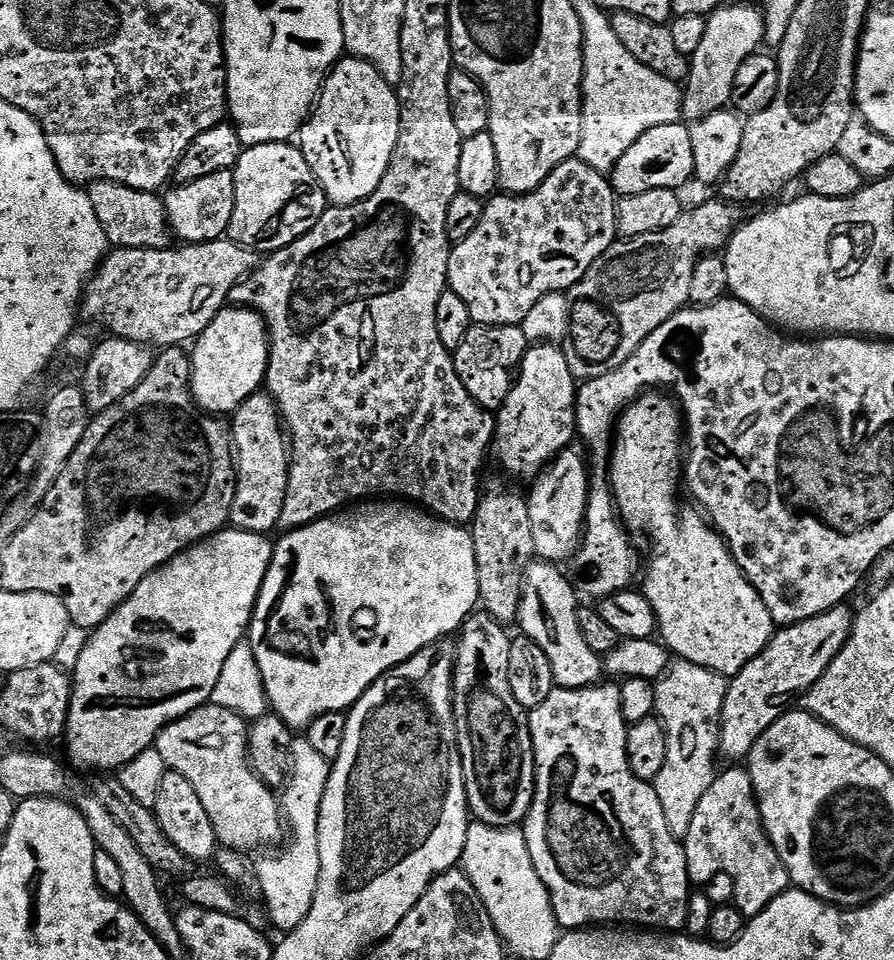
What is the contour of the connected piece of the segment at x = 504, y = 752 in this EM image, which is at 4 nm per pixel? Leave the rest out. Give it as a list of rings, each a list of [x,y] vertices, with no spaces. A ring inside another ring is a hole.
[[[477,610],[464,621],[464,627],[458,633],[458,639],[454,644],[454,667],[452,669],[452,715],[456,726],[456,744],[460,747],[460,757],[462,758],[462,774],[466,782],[466,798],[468,799],[468,811],[479,823],[491,828],[514,828],[523,825],[528,818],[528,811],[532,809],[532,799],[536,789],[536,763],[534,762],[534,750],[532,749],[532,739],[528,729],[528,712],[510,694],[510,646],[513,637],[508,636],[509,629],[500,624],[493,616],[483,610]]]

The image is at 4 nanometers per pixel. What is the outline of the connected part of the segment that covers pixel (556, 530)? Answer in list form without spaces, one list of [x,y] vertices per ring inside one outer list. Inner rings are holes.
[[[565,450],[535,477],[532,493],[527,493],[528,521],[534,534],[536,554],[547,563],[562,564],[575,555],[584,535],[588,515],[590,475],[584,460],[573,450]]]

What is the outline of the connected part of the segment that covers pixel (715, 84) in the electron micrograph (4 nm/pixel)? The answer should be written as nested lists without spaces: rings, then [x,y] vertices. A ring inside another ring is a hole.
[[[732,4],[721,6],[707,17],[706,38],[702,38],[698,50],[690,58],[688,78],[682,88],[682,116],[685,121],[705,120],[710,114],[725,111],[732,103],[734,78],[738,78],[738,66],[746,62],[748,56],[757,55],[758,49],[764,44],[764,14],[759,7],[751,8],[748,4]]]

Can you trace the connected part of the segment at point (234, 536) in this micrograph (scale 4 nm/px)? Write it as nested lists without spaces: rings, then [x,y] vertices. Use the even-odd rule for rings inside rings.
[[[225,526],[212,536],[208,536],[200,543],[180,552],[172,560],[166,561],[161,568],[156,568],[133,590],[124,601],[118,605],[116,611],[108,619],[102,621],[99,628],[91,633],[88,645],[80,652],[76,660],[76,676],[72,680],[72,701],[68,711],[68,726],[66,741],[68,752],[76,760],[116,760],[120,756],[120,740],[148,740],[160,735],[167,724],[189,716],[195,708],[202,708],[209,703],[214,694],[216,680],[222,674],[222,666],[226,666],[226,658],[245,639],[252,621],[252,613],[256,608],[260,587],[266,578],[266,570],[272,561],[273,541],[263,532],[247,532],[241,528]]]

